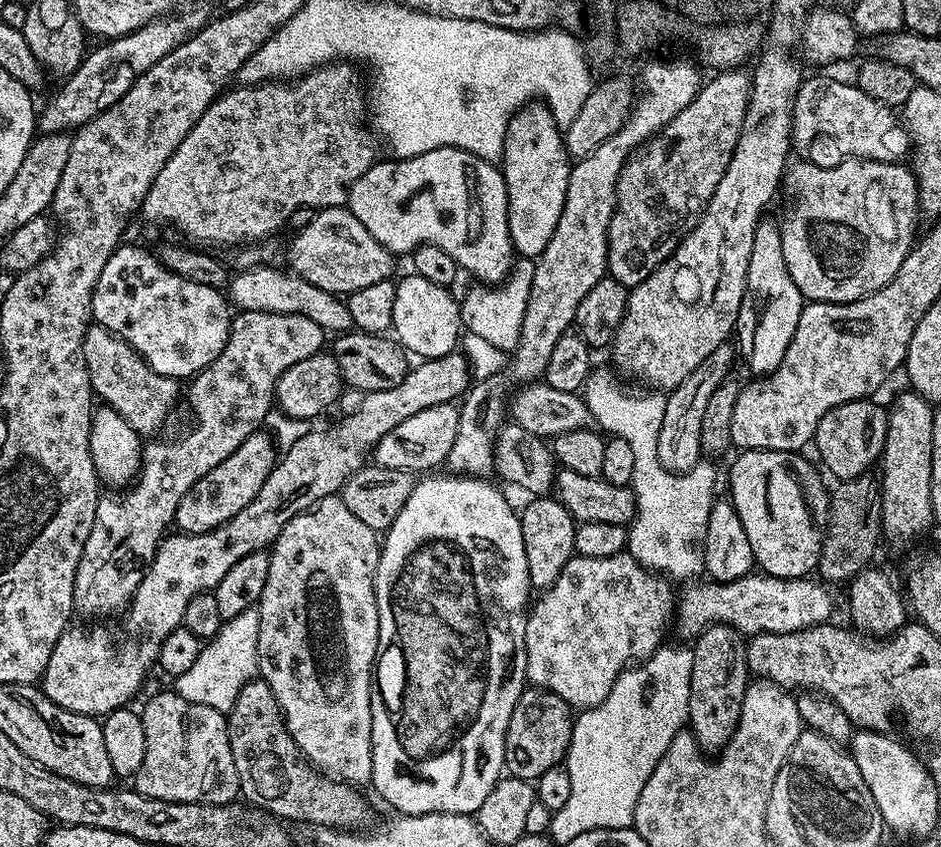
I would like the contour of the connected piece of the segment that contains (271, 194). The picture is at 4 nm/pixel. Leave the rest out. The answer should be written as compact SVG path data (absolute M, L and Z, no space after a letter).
M333 62L331 64L322 64L305 72L295 82L265 82L262 84L246 84L236 86L236 89L225 91L210 107L198 118L198 122L182 138L178 150L170 154L166 166L158 170L158 178L150 186L142 205L142 216L152 224L176 224L176 228L189 241L195 242L200 246L212 246L208 244L236 244L235 246L252 246L257 242L264 242L267 236L272 236L299 208L312 208L319 210L321 208L338 208L348 203L348 191L352 189L352 183L366 170L370 165L376 163L378 153L372 145L374 136L366 124L366 80L360 77L361 69L352 62Z

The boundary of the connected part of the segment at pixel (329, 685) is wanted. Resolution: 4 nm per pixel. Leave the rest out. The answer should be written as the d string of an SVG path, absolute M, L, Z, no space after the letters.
M339 495L327 496L319 500L315 508L298 514L290 522L284 524L282 534L278 534L276 543L271 545L268 561L270 574L266 574L266 590L260 595L258 622L258 662L259 675L274 690L274 698L278 702L280 712L284 715L284 725L294 738L296 749L301 757L307 760L317 772L329 776L332 780L340 780L353 786L367 785L372 778L372 711L370 710L370 694L374 679L374 665L378 650L378 606L376 605L376 567L380 557L381 541L366 522L354 518L350 510L346 510L346 502Z

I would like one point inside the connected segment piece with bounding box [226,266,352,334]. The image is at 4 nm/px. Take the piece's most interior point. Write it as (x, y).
(260, 289)

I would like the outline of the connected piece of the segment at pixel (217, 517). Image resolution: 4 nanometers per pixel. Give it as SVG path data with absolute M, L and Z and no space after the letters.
M258 430L250 438L246 438L246 442L242 442L242 446L238 446L238 450L234 450L234 454L226 458L226 462L218 462L218 466L214 466L214 470L203 476L189 490L186 498L178 502L175 527L180 527L177 529L181 533L193 536L230 522L230 518L234 518L238 510L254 502L258 490L262 490L262 482L266 482L266 478L272 473L277 459L278 452L271 435L264 433L263 436L263 431Z

